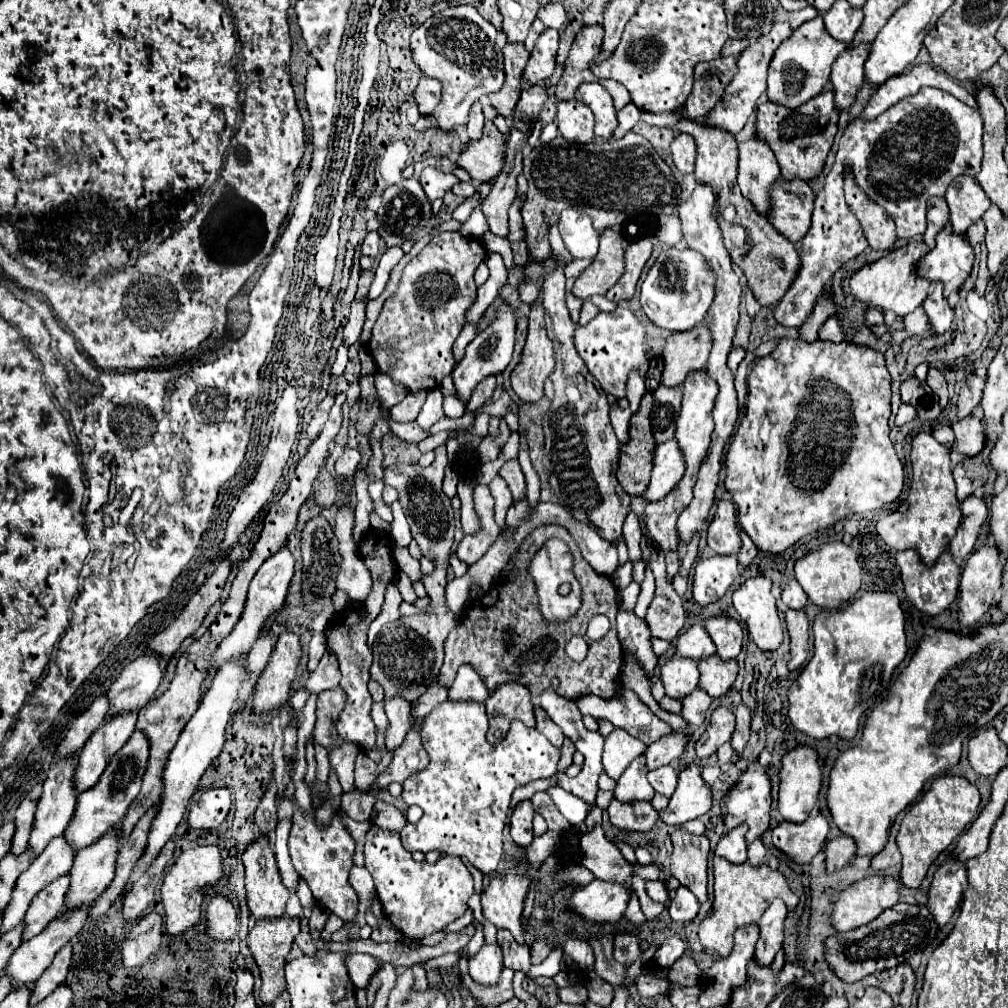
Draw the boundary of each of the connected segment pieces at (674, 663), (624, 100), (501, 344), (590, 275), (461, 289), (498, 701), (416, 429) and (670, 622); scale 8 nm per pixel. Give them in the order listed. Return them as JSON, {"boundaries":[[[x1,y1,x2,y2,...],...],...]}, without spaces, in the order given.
{"boundaries":[[[674,654,660,668,660,680,666,688,666,696,682,700,698,686,698,666,696,660]],[[600,80,600,82,602,82,602,86,614,96,614,106,616,106,616,110,620,110,620,108,624,108,626,104,632,102,628,90,626,90,620,82,616,82,616,80]],[[506,302,498,304,496,312,494,312,494,320,490,322,490,326,476,334,476,338,466,348,464,360,452,372,456,390,458,390,458,396,460,396,462,402,470,400,472,390,476,388,476,384,480,380,484,380,484,376,490,376,490,374,500,376,504,372,504,368,510,364,512,350,514,350,514,330,516,330,516,312,514,312,514,308]],[[608,228,600,234,600,252,592,266,588,266,574,282,572,294,588,300,594,294,606,294,624,274,624,244,620,231]],[[442,232,434,236,422,250,416,254,404,268,400,286,396,294,392,294,372,330,372,338,368,342,368,350,380,368,392,376,396,384,406,386,408,390,432,390,442,384,442,378,448,376,454,368,452,344,458,338,464,326,464,312,472,306,476,298,476,284,474,284,474,270,486,258,486,250,474,236,462,236,458,232]],[[508,682,498,686,484,704,488,712,488,722,490,722,486,738,490,742,500,742,508,732,508,724,512,720,522,720,528,726,536,724,532,696,528,688,522,684]],[[383,410,380,412,378,419,387,418,390,430,396,436,407,442,418,443,420,440,426,438,426,433,418,426,417,422,397,423,390,419,389,412,385,413]],[[652,552,648,566,656,580,654,598,646,612,646,624,654,638,672,640,684,626,684,608,680,596,674,592,672,582,666,580,666,564,662,552]]]}

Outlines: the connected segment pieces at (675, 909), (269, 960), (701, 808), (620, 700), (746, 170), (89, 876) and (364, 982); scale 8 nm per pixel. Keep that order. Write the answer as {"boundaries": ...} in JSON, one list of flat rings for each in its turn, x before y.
{"boundaries":[[[680,886,676,890,676,898,668,912,670,912,670,918,676,922,690,922,696,918,698,908,700,908,700,902,696,900,696,896,686,886]],[[264,918,264,920,256,920,254,928,248,932,248,948,260,968,262,974,262,988,260,988,260,998,264,1004,274,1002,274,998,278,998,284,990,286,990,286,980,284,980,284,964,286,964,286,956,290,952,290,946,296,938,296,934,300,932,300,918]],[[696,764,686,766,678,774,678,786,670,796,670,802,664,810,660,810,660,820,670,826,680,826,688,820,694,820,710,810,712,798,710,788,700,776,700,768]],[[624,690,612,700,602,700,598,696,582,696,580,700,576,700,576,706,582,714,610,720,614,726,624,728,644,744,652,744,664,732,670,732,670,726,662,722,632,690]],[[752,136,738,142,738,186,762,216,764,204,768,204,768,200,764,200,764,192,768,192,768,184,778,180,778,174,780,168,774,152,764,140]],[[112,828,104,840,92,844,92,848,76,852,74,866,68,872,70,886,64,900,64,908,68,912,92,904,96,896,100,896,100,892,104,892,104,888,112,882,116,850,116,828]],[[352,954,348,958,348,974,356,988,366,988,380,968,380,962,370,954]]]}

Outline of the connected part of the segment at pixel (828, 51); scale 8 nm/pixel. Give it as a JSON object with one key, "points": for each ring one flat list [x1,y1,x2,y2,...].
{"points":[[816,16,808,22,804,22,802,26,798,26,790,38,786,38,768,68,768,100,776,102,776,104,784,104,788,108,796,108,800,104,804,104,808,98,820,94,830,80,830,72,832,72,832,64,836,60,836,56,846,48,844,42,834,40,826,28,824,28,824,20,822,16]]}

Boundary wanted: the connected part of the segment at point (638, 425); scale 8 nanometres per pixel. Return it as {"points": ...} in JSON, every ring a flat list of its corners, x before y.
{"points":[[646,392,640,400,638,412,630,418,630,438,620,446,620,460,616,478,626,494,640,496,648,486,648,472,652,472,652,452,656,448,650,436,650,414,652,394]]}

